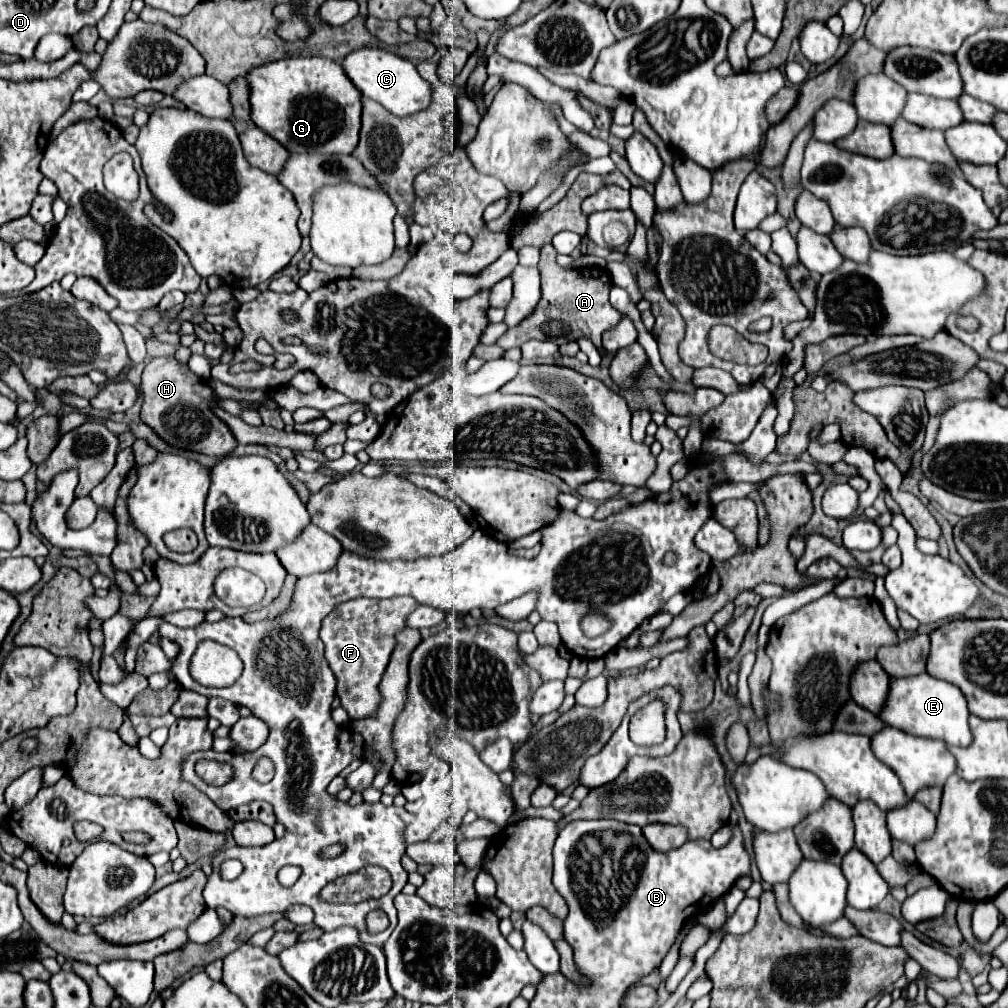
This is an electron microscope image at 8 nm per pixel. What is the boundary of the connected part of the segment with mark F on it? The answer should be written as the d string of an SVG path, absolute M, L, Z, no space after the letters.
M392 597L392 599L352 599L340 603L330 615L324 617L320 639L326 645L326 659L338 679L340 705L348 711L350 721L372 717L380 707L380 679L390 661L394 649L394 635L406 627L404 617L418 603L412 597Z

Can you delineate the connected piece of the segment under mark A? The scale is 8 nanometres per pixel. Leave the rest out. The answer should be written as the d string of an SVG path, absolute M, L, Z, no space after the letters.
M544 245L540 249L538 269L542 275L542 297L536 305L534 315L524 319L520 325L508 329L496 343L502 349L512 349L512 347L520 347L528 339L556 341L558 345L564 345L570 343L572 339L586 337L600 349L600 353L604 353L600 343L602 333L620 323L620 311L616 311L608 301L608 291L610 291L608 273L600 267L562 269L556 263L556 249L552 245Z

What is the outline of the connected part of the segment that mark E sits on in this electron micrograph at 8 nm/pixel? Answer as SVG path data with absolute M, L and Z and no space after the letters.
M928 673L910 675L910 677L890 677L888 697L880 709L880 719L896 729L902 729L910 735L922 735L940 739L950 745L968 747L972 743L972 733L968 729L968 703L960 689L952 683L936 679Z

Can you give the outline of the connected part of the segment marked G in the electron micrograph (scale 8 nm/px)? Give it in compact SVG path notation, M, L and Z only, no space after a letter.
M292 57L264 63L246 73L252 123L280 141L290 153L348 155L358 145L360 91L344 77L338 63L322 57Z

